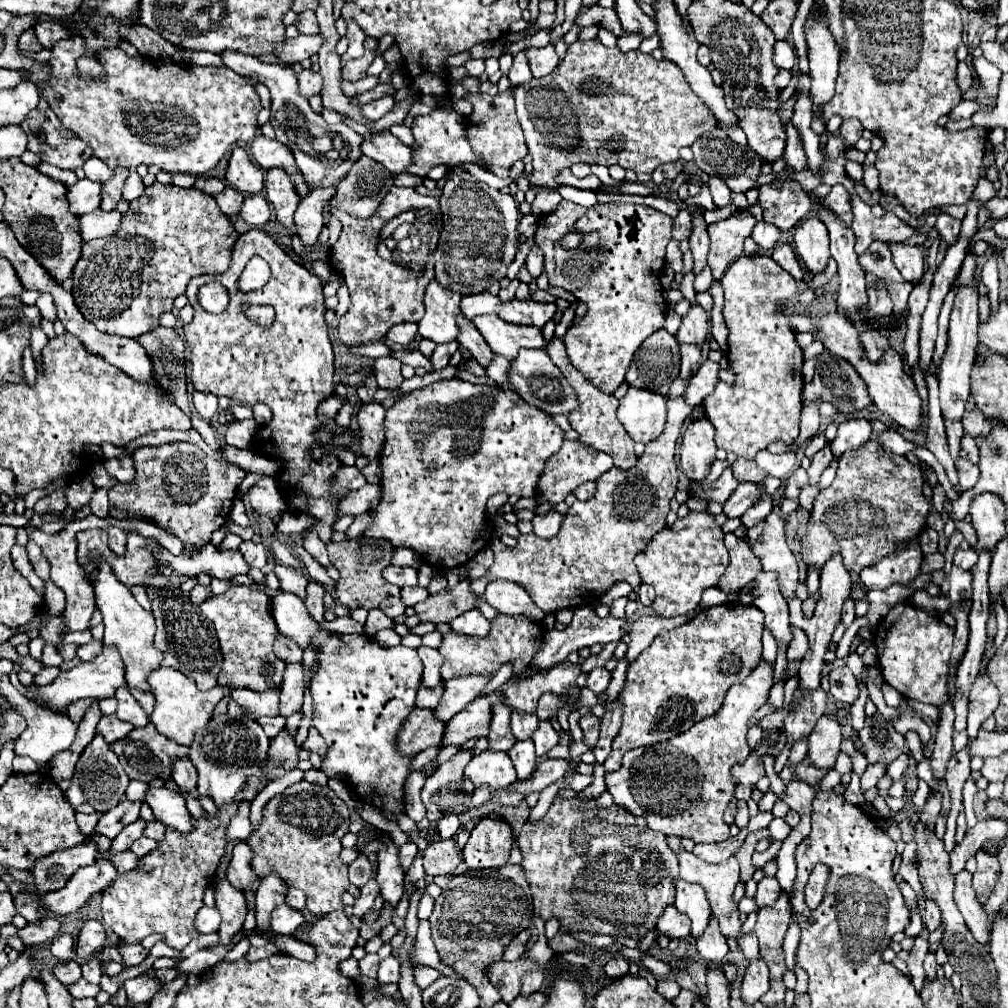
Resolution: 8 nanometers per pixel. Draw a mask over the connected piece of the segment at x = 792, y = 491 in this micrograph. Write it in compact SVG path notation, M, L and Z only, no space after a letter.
M797 468L785 482L783 482L783 486L785 486L785 496L787 498L797 498L799 496L799 492L801 492L801 488L807 484L807 472L803 470L803 468Z

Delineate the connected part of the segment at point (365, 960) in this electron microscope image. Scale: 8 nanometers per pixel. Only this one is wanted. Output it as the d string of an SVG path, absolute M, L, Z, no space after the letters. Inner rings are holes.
M365 954L359 960L359 970L361 970L363 976L375 978L377 976L377 968L379 968L379 956L377 954Z

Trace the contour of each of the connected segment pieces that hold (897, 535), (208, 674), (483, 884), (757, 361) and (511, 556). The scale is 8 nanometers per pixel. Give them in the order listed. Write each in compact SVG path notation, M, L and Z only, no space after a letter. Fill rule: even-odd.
M873 438L869 444L849 450L839 458L833 484L815 498L801 556L807 566L823 568L833 552L841 552L847 570L861 572L889 556L897 540L919 536L931 508L933 504L923 496L923 472L919 472L919 466L911 464L905 456L887 452Z
M149 572L149 584L143 584L151 604L153 604L153 616L157 620L157 632L155 632L155 648L163 652L161 666L173 666L191 680L195 680L199 690L209 690L217 686L217 674L223 664L223 656L219 650L219 640L213 628L213 622L205 618L199 610L199 606L193 606L189 600L189 594L185 594L179 586L173 586L165 582L165 576L161 578L159 572Z
M505 864L503 868L469 870L463 876L451 878L449 886L435 900L429 922L441 962L451 966L457 974L483 992L487 984L477 984L481 968L485 968L489 962L501 960L509 940L513 940L519 930L525 930L531 918L533 900L529 884L523 878L523 868Z
M741 256L719 280L725 292L723 318L729 330L729 370L735 374L735 382L717 382L715 390L703 400L705 414L715 428L715 444L735 456L755 458L755 454L779 440L791 446L799 436L799 414L801 414L801 390L803 390L803 354L795 340L795 332L789 326L789 316L795 310L795 280L769 256ZM777 300L787 302L787 312L777 312Z
M667 396L667 424L661 436L647 444L645 454L631 470L611 468L599 476L595 496L587 502L575 502L567 510L555 538L539 540L537 536L521 534L515 548L505 546L499 538L491 538L489 546L495 552L495 562L483 582L501 578L523 584L543 612L557 612L561 608L573 610L581 604L593 604L619 580L637 588L641 578L633 560L665 526L669 502L677 490L675 444L691 410L685 396Z

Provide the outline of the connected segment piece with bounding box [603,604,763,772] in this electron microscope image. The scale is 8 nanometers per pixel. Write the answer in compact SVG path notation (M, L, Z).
M743 604L713 606L701 610L679 628L659 632L627 668L627 680L621 690L623 724L613 738L609 758L603 762L605 770L617 770L627 750L679 736L695 722L715 714L727 690L743 682L761 660L761 632L763 612Z

